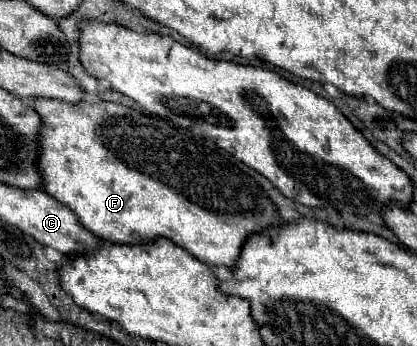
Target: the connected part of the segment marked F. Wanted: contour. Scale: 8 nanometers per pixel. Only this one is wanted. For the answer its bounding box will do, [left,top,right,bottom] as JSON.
[34,98,282,268]

